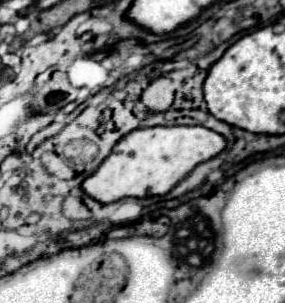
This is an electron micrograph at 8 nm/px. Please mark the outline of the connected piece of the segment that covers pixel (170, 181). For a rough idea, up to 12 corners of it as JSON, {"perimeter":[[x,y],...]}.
{"perimeter":[[146,127],[84,179],[100,203],[166,195],[226,139]]}

